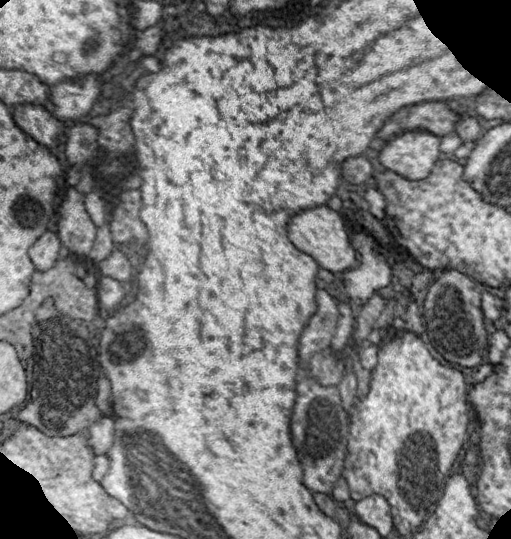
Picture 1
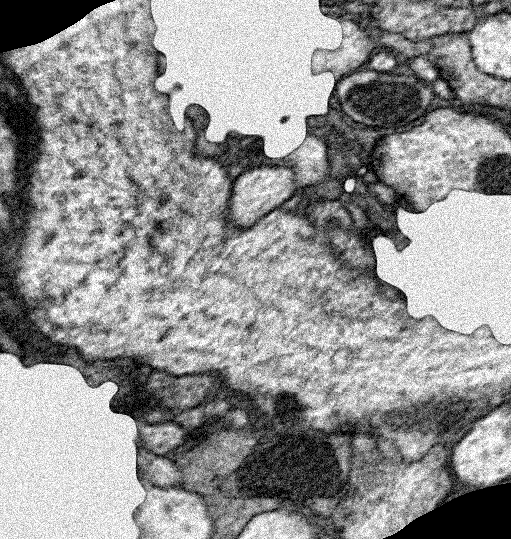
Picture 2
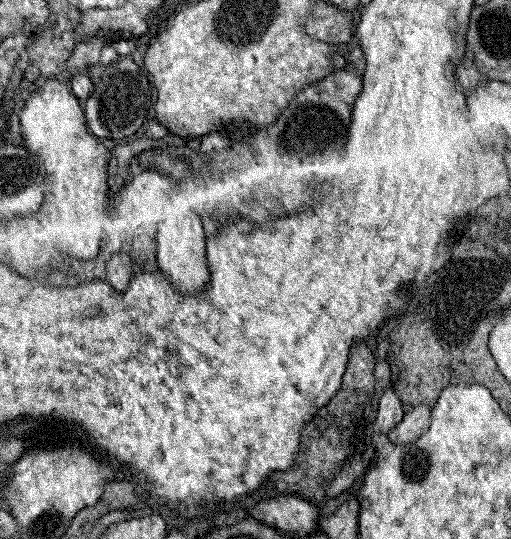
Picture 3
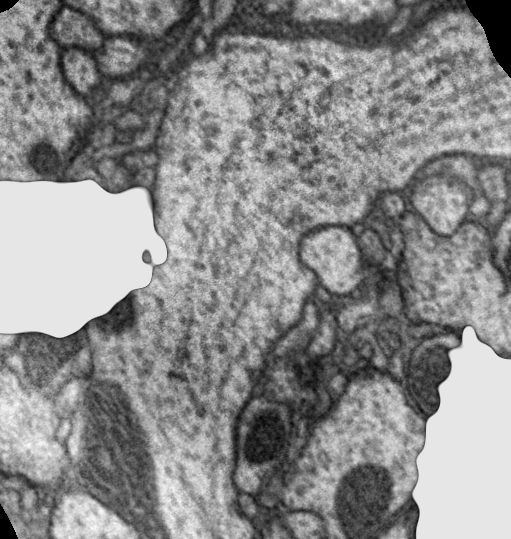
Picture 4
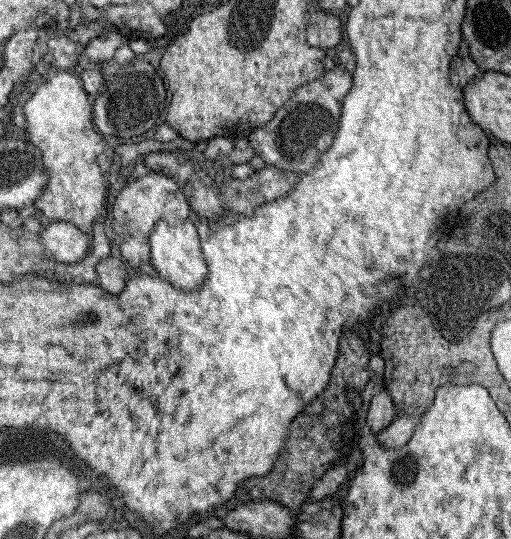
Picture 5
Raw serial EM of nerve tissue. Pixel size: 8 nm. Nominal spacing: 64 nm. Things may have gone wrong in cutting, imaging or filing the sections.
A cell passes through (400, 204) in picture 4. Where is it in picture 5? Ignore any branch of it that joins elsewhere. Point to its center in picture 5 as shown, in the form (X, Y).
(113, 273)

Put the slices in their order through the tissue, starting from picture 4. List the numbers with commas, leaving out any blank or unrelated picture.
4, 1, 2, 3, 5

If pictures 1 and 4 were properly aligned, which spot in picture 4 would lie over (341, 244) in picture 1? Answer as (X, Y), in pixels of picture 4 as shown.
(349, 269)

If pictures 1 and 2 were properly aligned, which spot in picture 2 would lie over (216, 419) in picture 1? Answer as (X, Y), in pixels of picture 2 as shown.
(383, 355)

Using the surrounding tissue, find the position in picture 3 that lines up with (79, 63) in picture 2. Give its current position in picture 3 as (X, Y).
(25, 354)

